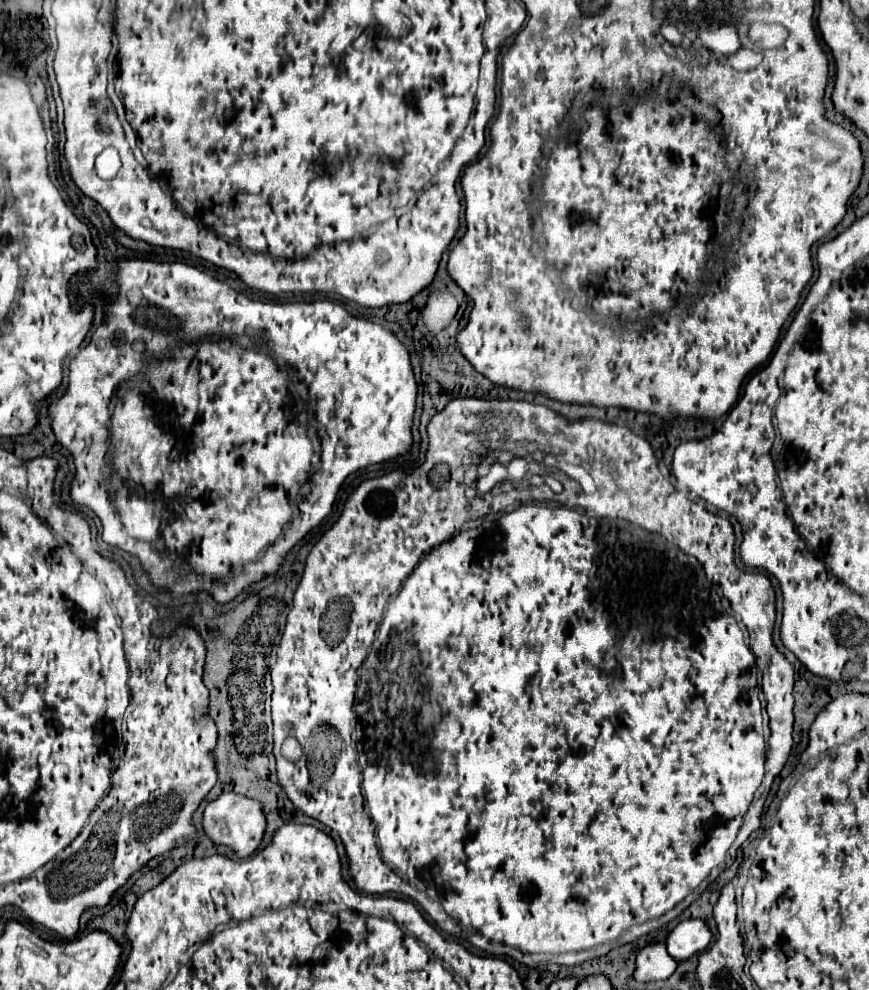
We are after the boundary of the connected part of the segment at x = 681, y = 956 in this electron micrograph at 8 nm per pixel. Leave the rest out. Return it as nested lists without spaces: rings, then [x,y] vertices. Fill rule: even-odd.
[[[701,918],[679,922],[667,936],[667,952],[675,960],[687,960],[697,952],[703,952],[711,942],[711,930]]]

